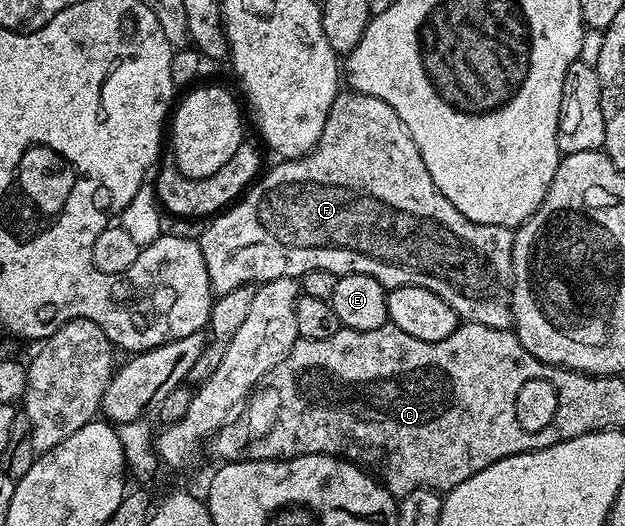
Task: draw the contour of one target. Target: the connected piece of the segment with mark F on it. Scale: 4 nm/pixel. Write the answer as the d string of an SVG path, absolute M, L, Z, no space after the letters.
M354 90L340 91L325 122L325 130L314 148L306 156L284 159L276 168L266 172L267 169L230 207L218 213L208 223L205 234L201 234L198 238L197 250L205 258L205 270L209 270L211 291L216 297L229 294L229 290L266 284L267 281L282 276L301 278L309 270L329 270L336 278L356 272L369 274L369 278L377 278L377 282L381 282L388 290L401 286L421 286L440 296L458 314L460 321L468 324L480 324L490 328L512 327L511 283L513 282L514 231L505 226L469 222L469 218L465 218L465 214L461 214L457 206L453 206L453 202L449 202L449 198L445 198L445 194L441 194L437 186L433 186L433 178L429 178L429 170L425 170L425 162L421 158L421 150L417 150L417 142L413 142L409 130L405 130L405 122L397 118L393 106L381 102L381 98L373 98L369 94L361 94Z

